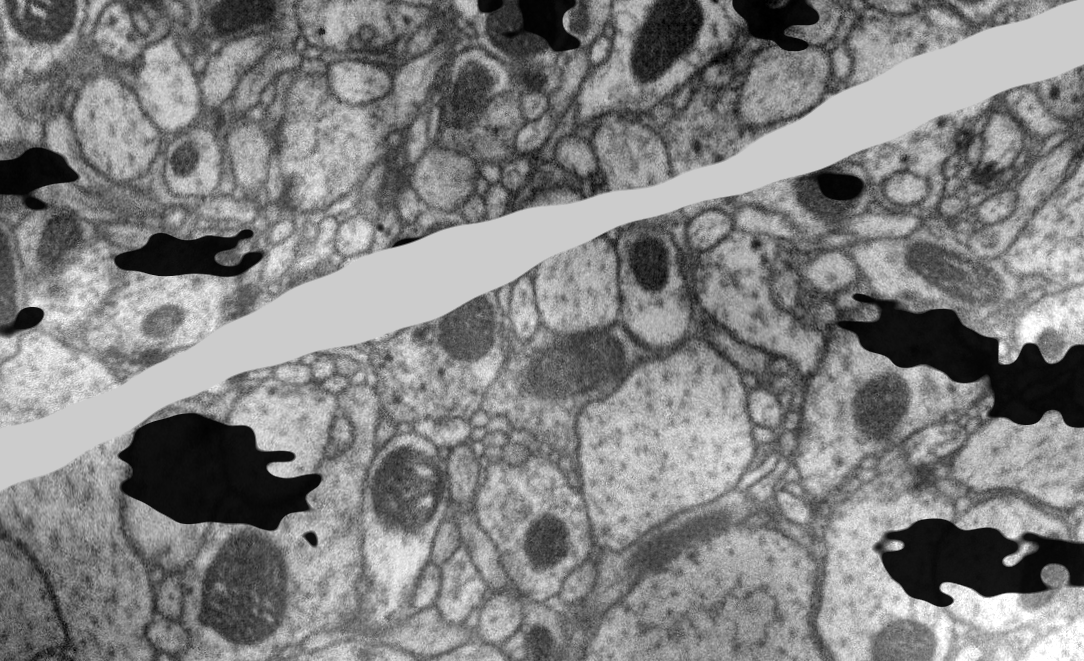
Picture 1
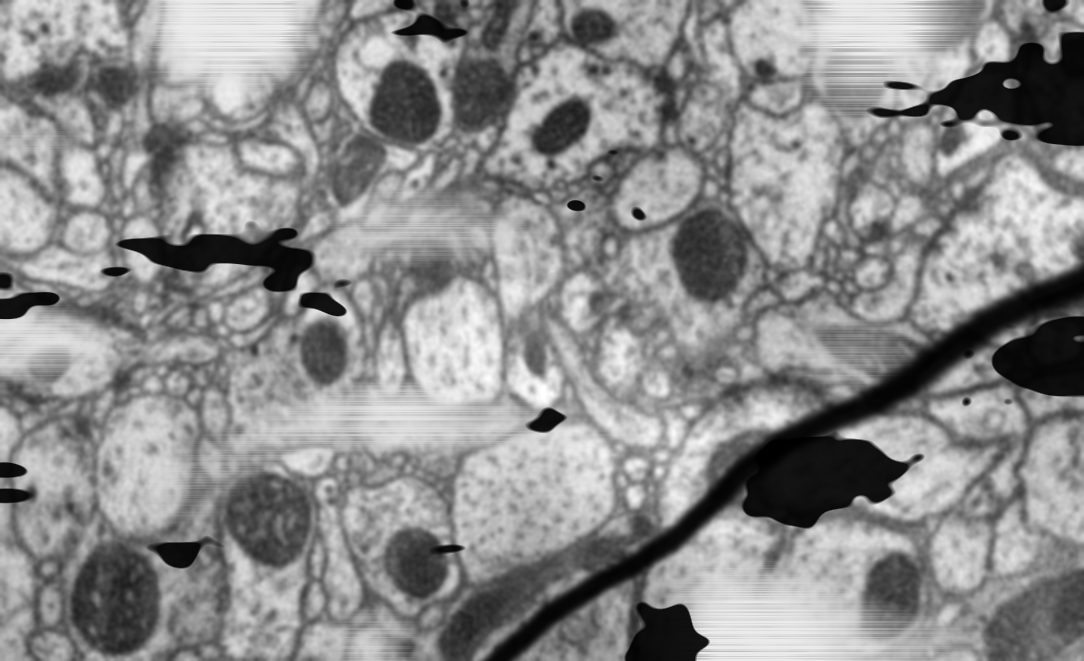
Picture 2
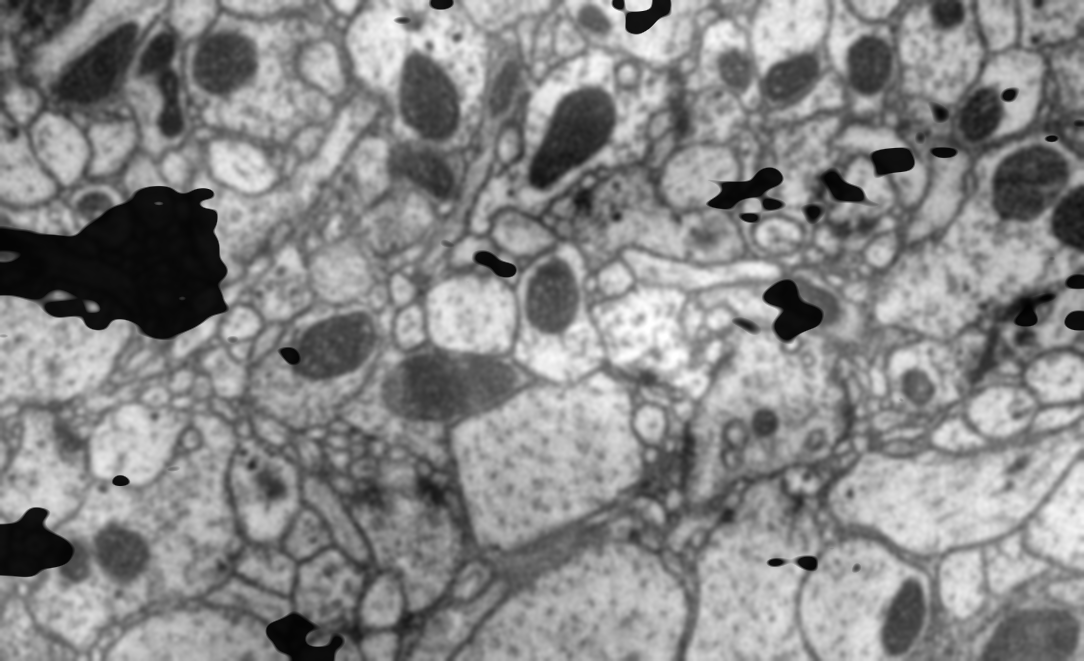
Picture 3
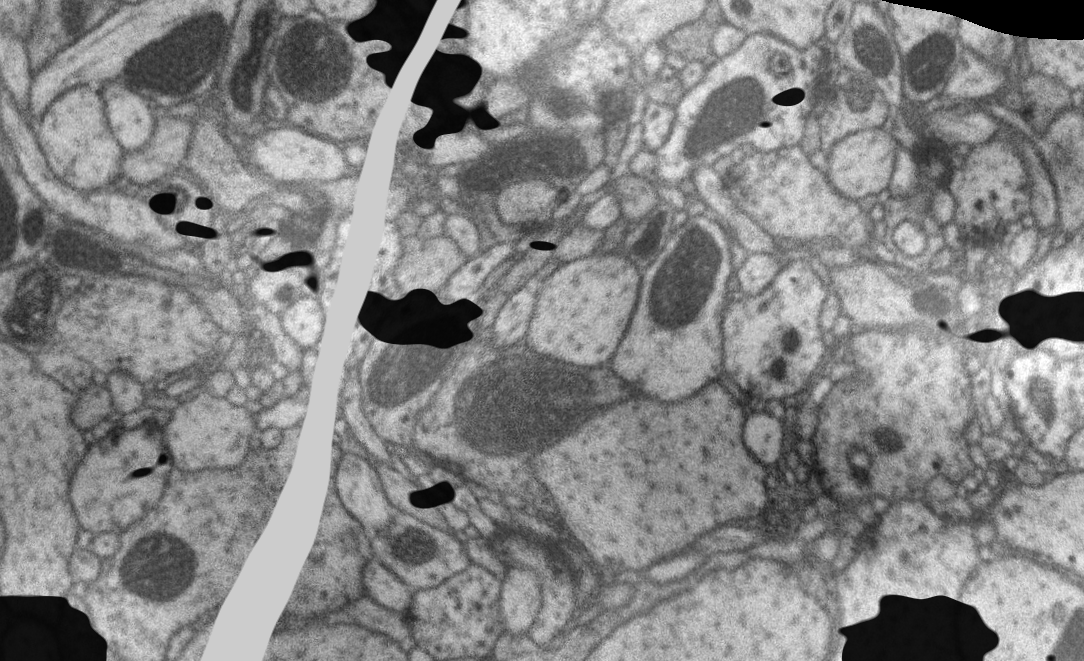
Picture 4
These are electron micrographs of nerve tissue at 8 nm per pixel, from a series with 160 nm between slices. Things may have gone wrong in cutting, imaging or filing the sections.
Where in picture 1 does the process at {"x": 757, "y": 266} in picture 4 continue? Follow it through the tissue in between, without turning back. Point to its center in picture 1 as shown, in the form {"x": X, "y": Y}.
{"x": 707, "y": 230}

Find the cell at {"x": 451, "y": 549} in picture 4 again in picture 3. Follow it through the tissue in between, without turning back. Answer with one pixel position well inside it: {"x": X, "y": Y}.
{"x": 311, "y": 534}

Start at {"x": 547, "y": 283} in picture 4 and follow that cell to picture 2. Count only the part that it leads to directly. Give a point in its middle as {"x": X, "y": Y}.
{"x": 460, "y": 350}

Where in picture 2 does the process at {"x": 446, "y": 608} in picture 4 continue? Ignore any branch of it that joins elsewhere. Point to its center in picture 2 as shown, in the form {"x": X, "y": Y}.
{"x": 346, "y": 592}

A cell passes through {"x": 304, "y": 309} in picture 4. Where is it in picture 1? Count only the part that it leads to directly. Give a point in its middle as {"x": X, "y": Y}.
{"x": 356, "y": 235}

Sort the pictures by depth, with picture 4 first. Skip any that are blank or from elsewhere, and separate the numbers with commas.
4, 3, 1, 2

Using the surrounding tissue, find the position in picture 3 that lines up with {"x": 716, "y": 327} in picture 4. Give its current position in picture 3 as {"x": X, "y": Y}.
{"x": 597, "y": 324}

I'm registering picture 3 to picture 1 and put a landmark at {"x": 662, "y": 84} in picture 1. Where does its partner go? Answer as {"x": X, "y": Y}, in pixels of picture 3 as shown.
{"x": 561, "y": 187}

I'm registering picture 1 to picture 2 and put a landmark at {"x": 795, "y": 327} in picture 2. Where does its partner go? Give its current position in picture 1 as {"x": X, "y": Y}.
{"x": 909, "y": 260}

